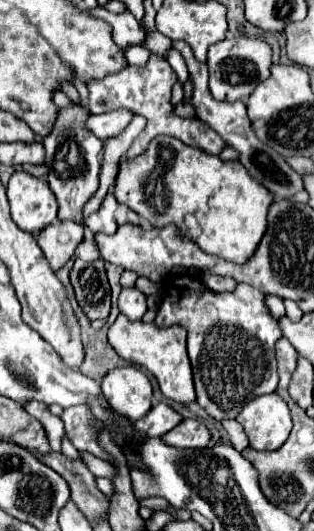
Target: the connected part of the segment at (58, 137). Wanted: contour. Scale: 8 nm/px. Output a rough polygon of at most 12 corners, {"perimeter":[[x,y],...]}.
{"perimeter":[[79,105],[43,139],[59,219],[83,225],[99,189],[101,139]]}

